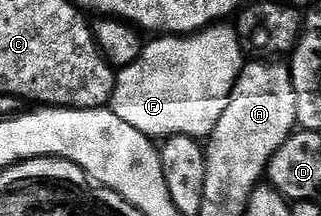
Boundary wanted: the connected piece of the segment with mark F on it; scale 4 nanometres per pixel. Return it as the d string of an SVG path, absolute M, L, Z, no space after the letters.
M228 23L210 25L199 33L157 36L141 48L136 61L115 74L111 111L134 131L153 139L207 138L245 61L235 28Z

